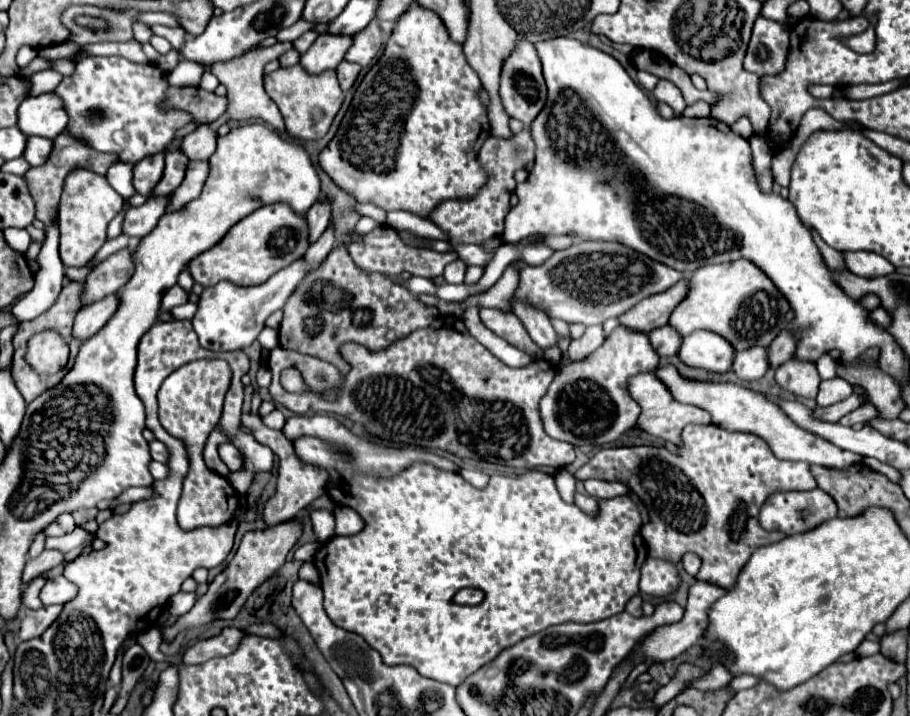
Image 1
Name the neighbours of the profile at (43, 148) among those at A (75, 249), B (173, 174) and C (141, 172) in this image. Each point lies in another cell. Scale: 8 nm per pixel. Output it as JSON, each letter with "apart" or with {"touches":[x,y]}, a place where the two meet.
{"A":"apart","B":"apart","C":"apart"}

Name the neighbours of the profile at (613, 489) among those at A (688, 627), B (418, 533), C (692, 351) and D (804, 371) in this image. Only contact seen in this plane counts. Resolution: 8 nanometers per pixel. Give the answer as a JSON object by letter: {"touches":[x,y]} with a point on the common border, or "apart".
{"A":{"touches":[610,480]},"B":{"touches":[613,497]},"C":"apart","D":"apart"}

